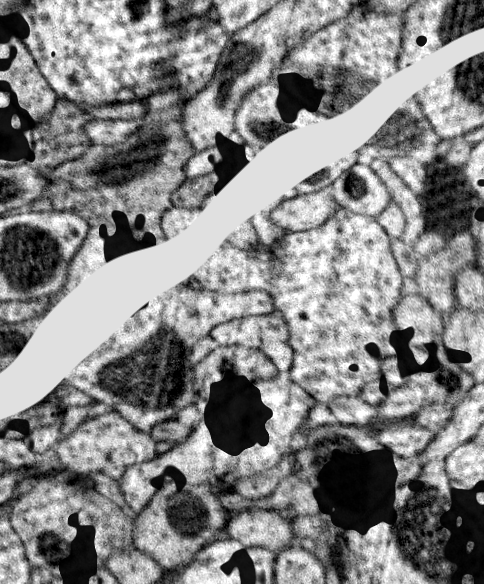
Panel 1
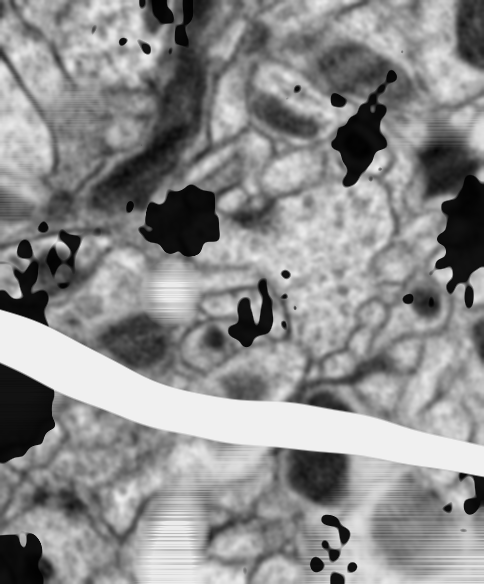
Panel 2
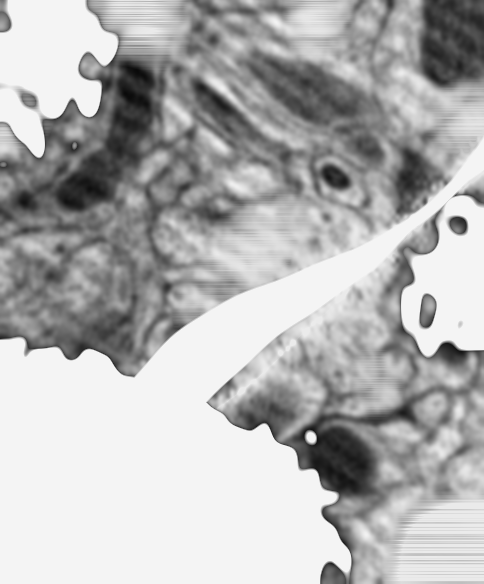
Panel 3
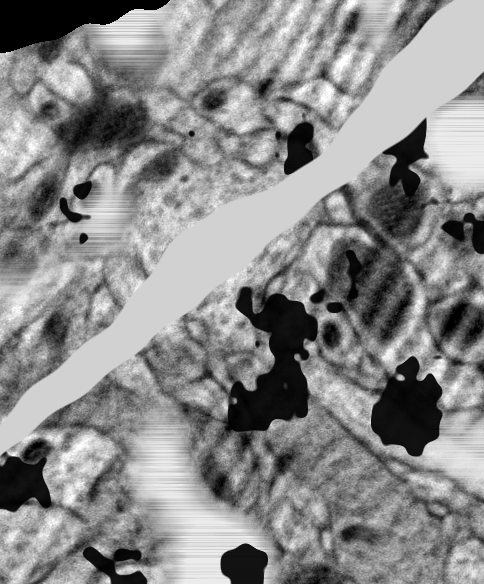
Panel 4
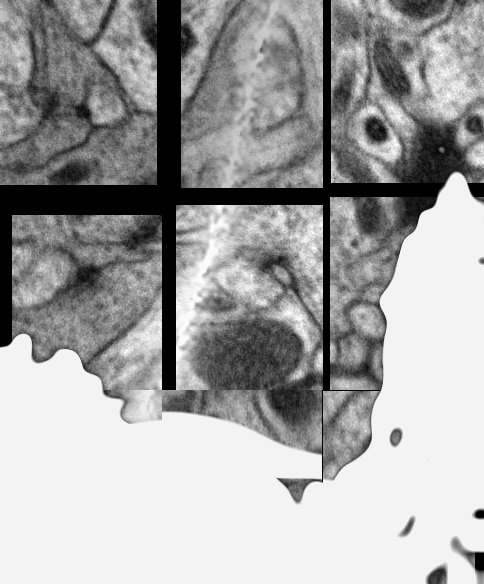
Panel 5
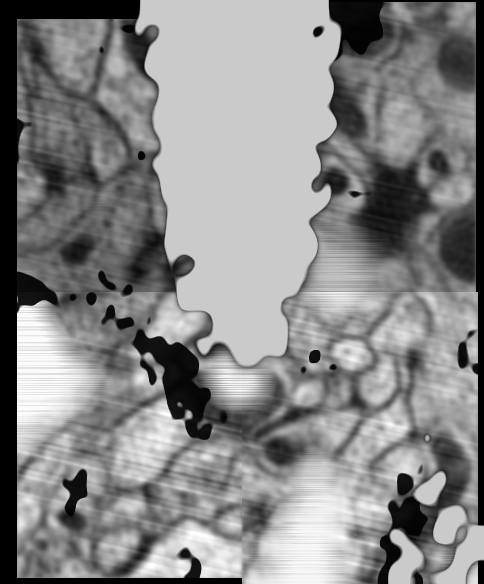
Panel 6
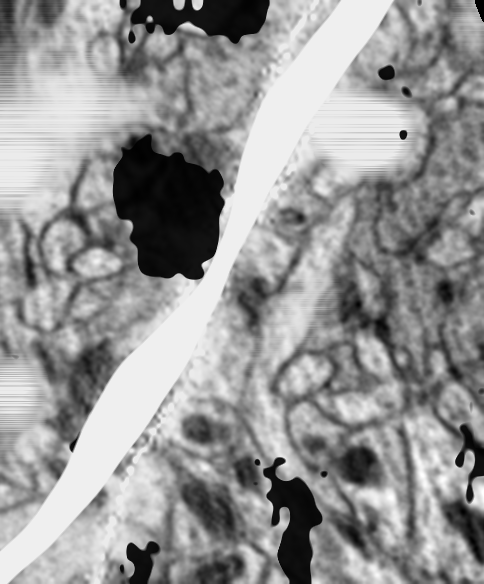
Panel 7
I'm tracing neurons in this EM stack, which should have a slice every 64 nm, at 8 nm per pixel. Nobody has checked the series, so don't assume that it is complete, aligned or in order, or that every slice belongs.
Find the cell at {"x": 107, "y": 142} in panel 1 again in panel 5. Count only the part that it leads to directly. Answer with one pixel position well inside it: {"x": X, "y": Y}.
{"x": 104, "y": 106}

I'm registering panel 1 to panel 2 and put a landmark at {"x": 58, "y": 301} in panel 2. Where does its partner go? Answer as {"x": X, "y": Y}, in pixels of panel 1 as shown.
{"x": 35, "y": 292}

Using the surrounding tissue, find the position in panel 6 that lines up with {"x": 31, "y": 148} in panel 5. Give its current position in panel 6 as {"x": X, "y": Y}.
{"x": 41, "y": 223}

